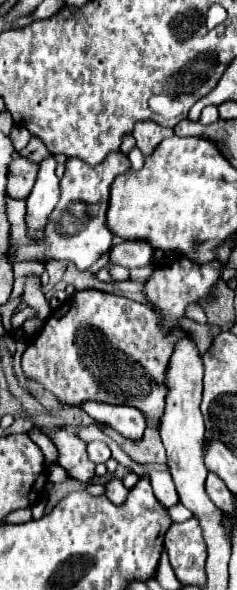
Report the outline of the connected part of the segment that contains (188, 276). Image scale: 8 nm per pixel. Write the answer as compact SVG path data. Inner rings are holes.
M181 257L181 259L175 259L167 267L155 267L155 271L151 273L151 277L145 285L145 295L163 313L165 333L179 325L179 319L185 315L185 307L189 303L197 303L199 299L209 295L209 291L217 283L219 275L221 275L221 263L219 261L213 261L207 265L195 265L193 261L187 261L185 257Z

